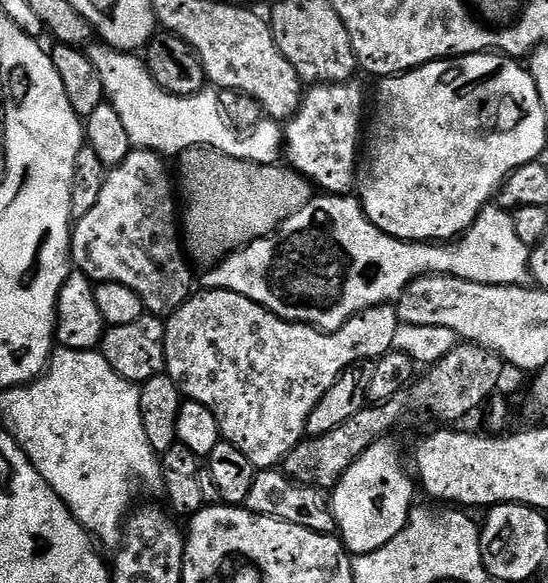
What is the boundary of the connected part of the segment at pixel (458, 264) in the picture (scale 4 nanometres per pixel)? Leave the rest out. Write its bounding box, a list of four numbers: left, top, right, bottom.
[201,195,531,333]

